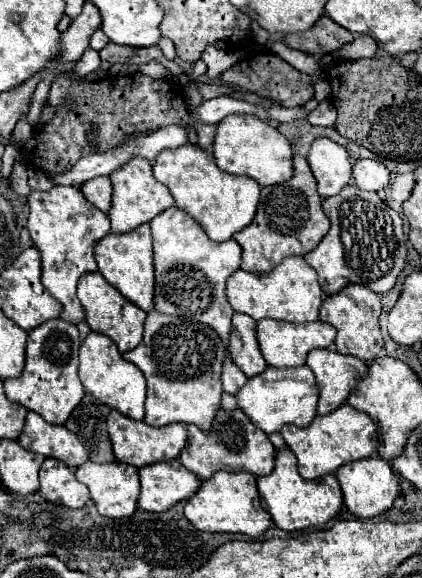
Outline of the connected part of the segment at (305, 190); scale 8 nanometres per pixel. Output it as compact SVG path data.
M294 156L294 178L284 184L262 188L254 220L234 234L234 240L242 246L242 270L260 274L276 268L280 260L288 256L304 256L318 246L328 230L330 220L322 210L322 198L318 196L310 166L306 158Z

